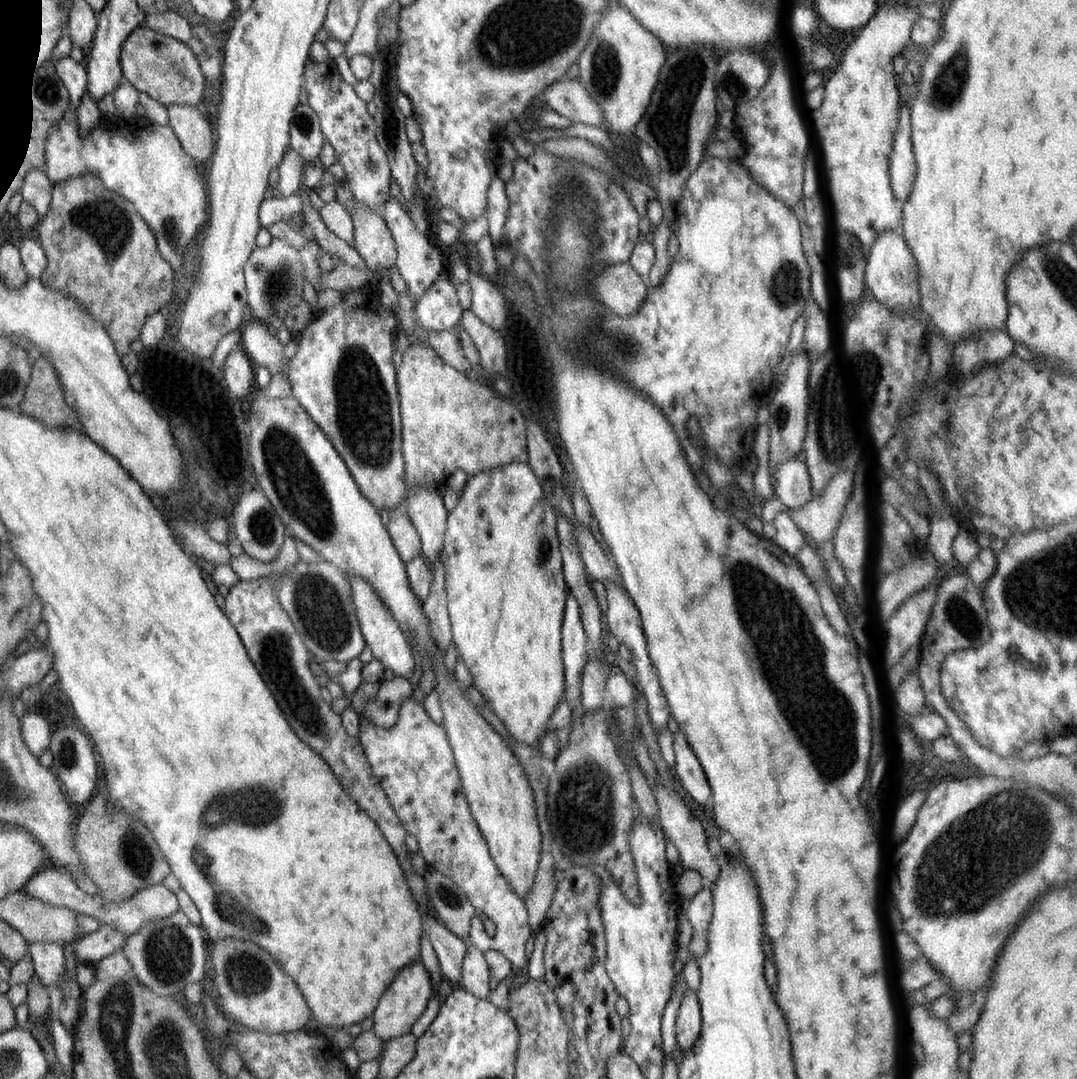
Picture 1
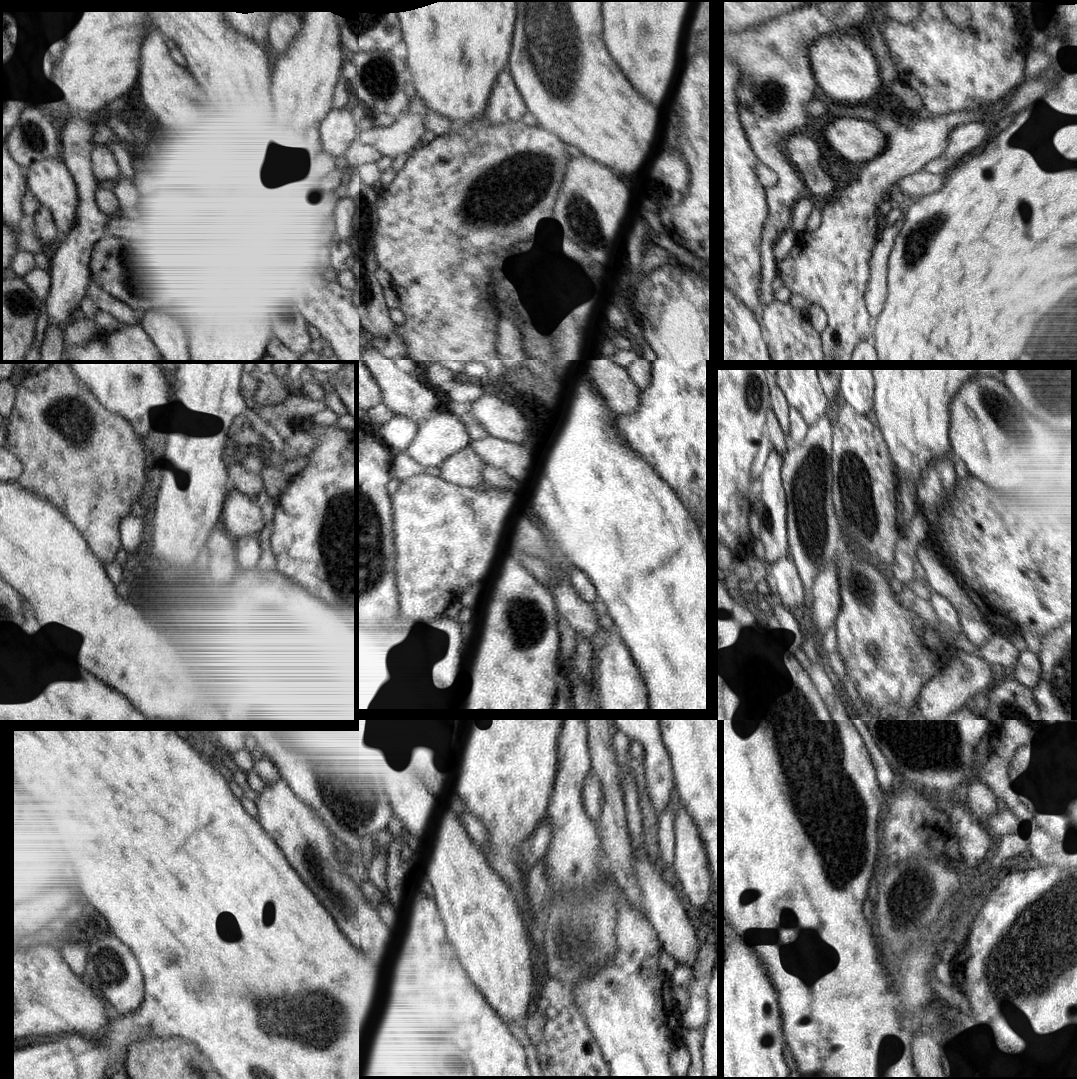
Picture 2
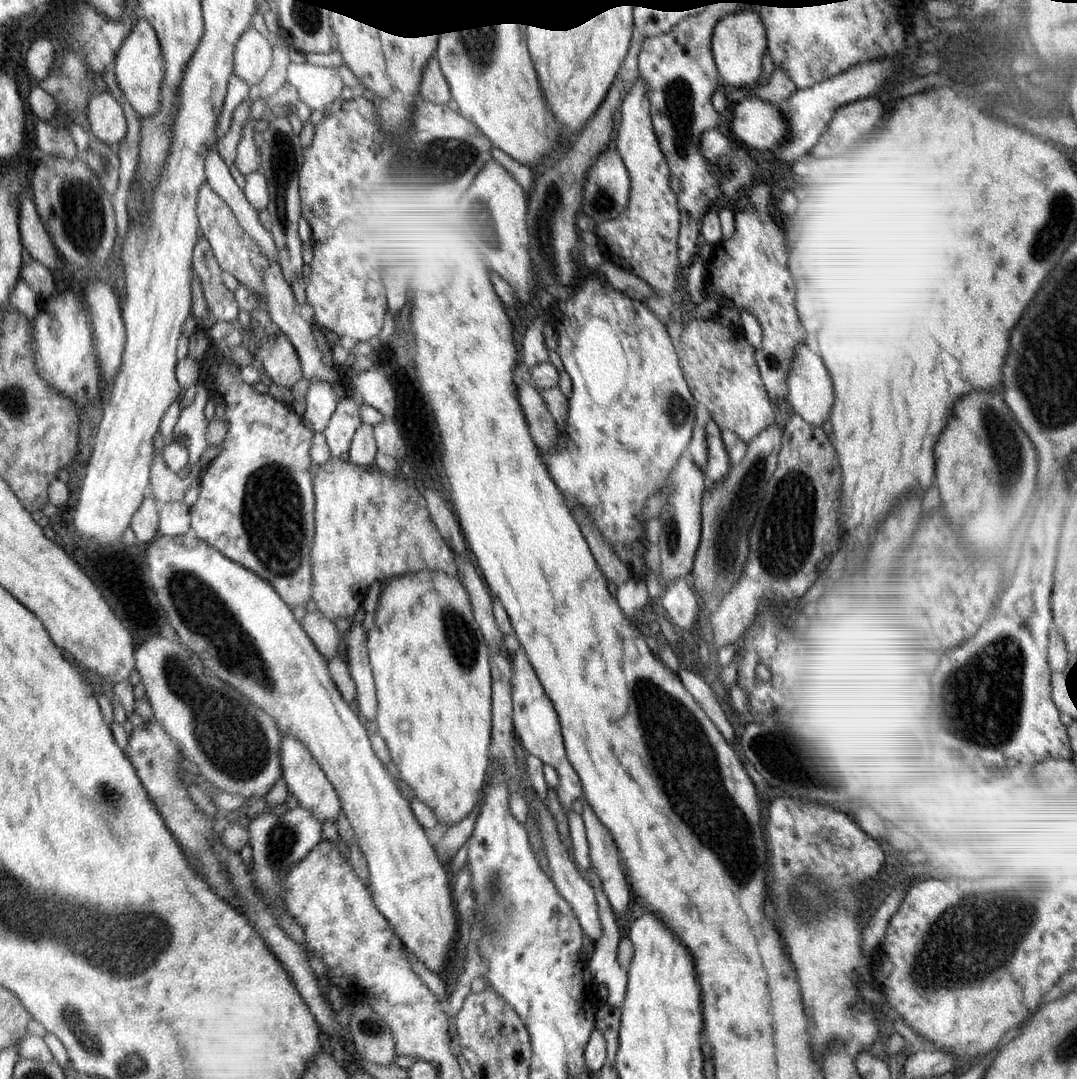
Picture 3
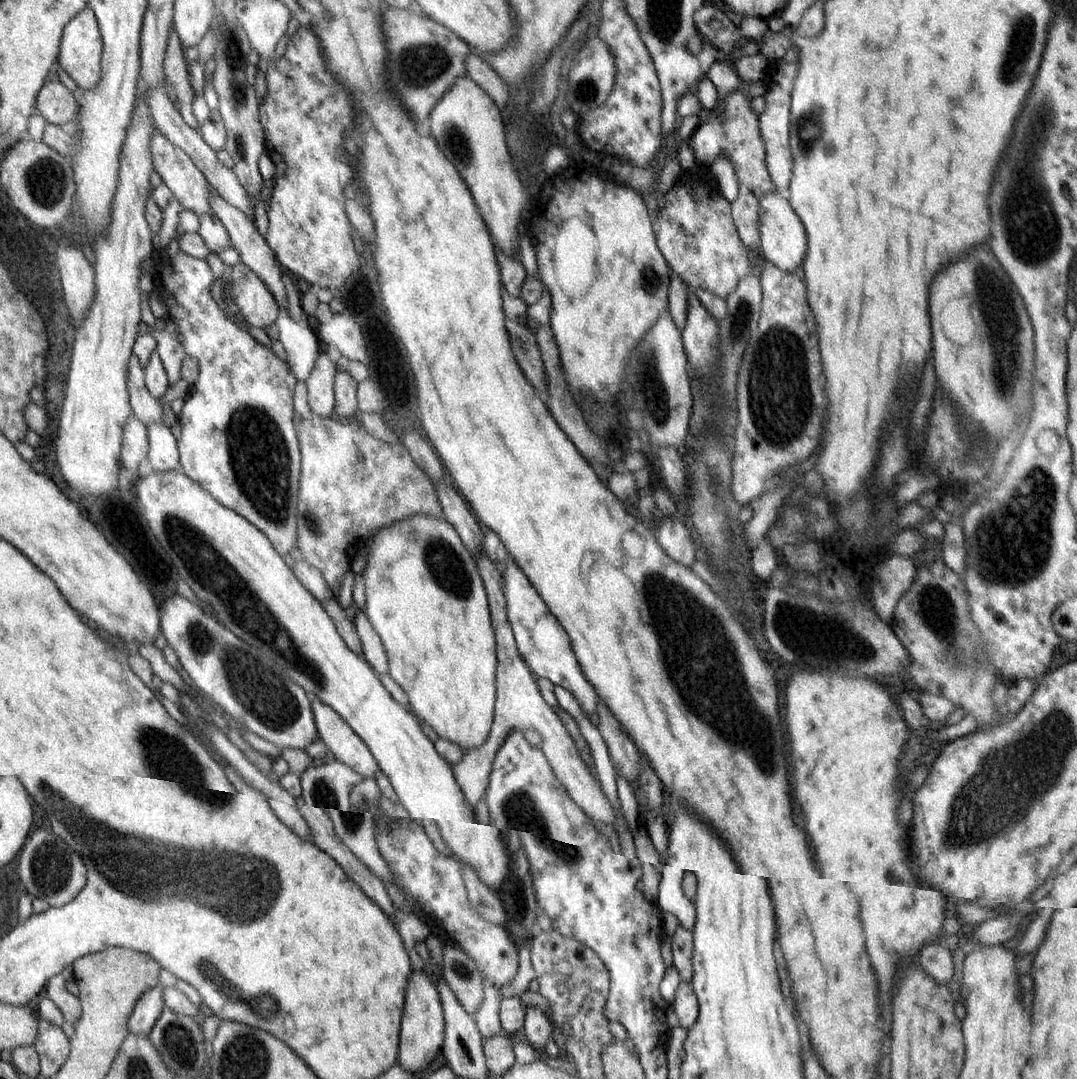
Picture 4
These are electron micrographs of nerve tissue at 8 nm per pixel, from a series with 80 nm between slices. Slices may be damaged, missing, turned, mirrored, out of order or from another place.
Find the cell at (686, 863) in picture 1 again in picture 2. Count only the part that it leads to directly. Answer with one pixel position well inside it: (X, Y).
(678, 937)

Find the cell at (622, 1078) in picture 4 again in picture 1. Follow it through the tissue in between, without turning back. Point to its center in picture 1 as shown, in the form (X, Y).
(628, 1078)

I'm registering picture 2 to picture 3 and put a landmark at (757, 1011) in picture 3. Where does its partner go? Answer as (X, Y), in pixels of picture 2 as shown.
(847, 1021)

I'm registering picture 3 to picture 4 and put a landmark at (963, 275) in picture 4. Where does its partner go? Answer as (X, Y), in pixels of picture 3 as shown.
(979, 430)

